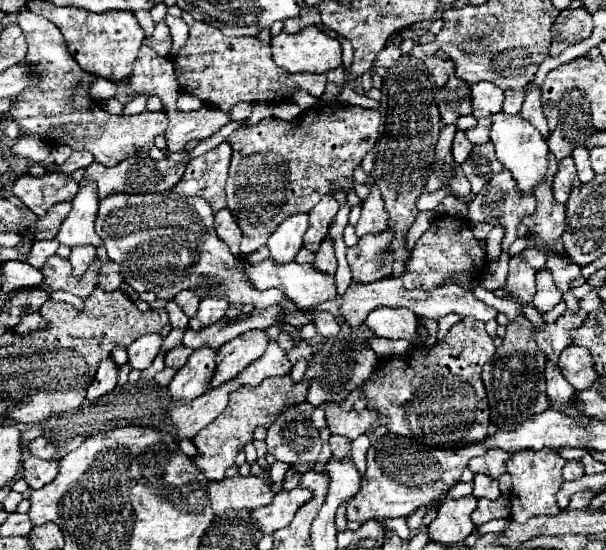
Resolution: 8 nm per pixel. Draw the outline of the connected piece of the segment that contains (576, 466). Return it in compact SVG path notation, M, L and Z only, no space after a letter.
M571 460L571 462L567 462L567 464L563 466L563 478L565 478L567 482L577 480L577 478L581 478L583 474L585 474L585 472L583 472L583 464L577 462L577 460Z

